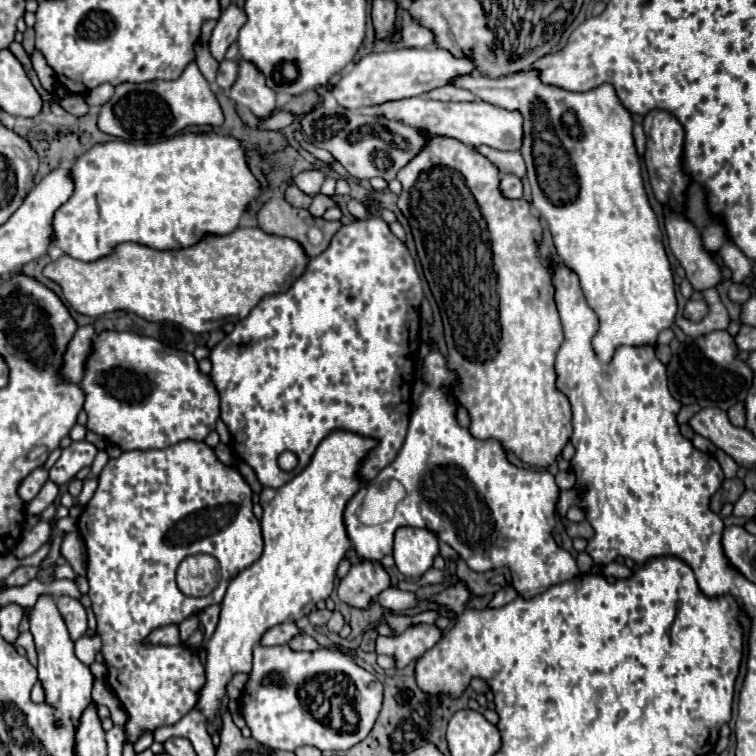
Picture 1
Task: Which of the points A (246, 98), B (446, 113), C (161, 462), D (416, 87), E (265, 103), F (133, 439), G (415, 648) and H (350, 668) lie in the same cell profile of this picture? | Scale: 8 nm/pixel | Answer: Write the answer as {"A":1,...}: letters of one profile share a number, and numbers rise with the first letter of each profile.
{"A":1,"B":2,"C":3,"D":4,"E":1,"F":5,"G":6,"H":7}

